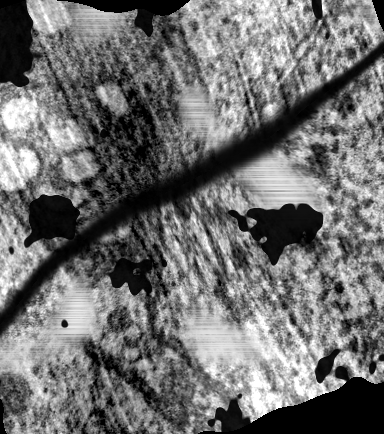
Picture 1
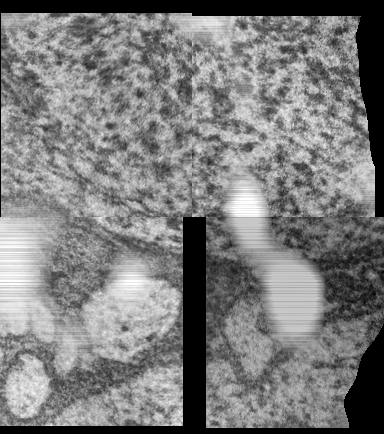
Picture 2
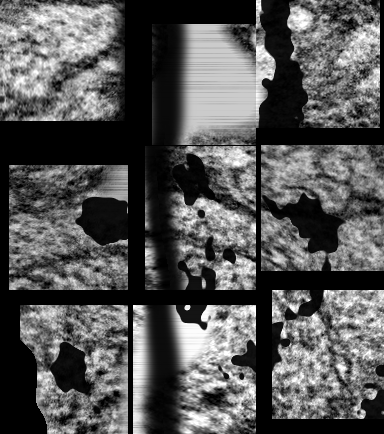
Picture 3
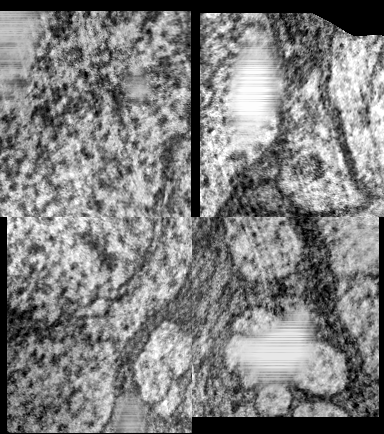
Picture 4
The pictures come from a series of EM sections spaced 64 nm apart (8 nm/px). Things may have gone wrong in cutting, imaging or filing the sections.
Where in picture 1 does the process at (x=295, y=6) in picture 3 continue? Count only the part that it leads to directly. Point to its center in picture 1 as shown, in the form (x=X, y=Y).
(x=19, y=114)

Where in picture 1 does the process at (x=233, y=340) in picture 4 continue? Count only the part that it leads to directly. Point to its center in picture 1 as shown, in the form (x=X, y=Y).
(x=64, y=132)

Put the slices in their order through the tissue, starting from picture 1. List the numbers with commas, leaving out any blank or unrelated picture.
1, 2, 4, 3

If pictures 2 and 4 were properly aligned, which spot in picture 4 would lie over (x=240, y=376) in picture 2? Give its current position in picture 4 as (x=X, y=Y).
(x=352, y=212)

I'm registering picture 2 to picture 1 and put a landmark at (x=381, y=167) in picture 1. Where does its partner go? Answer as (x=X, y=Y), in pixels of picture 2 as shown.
(x=197, y=37)

